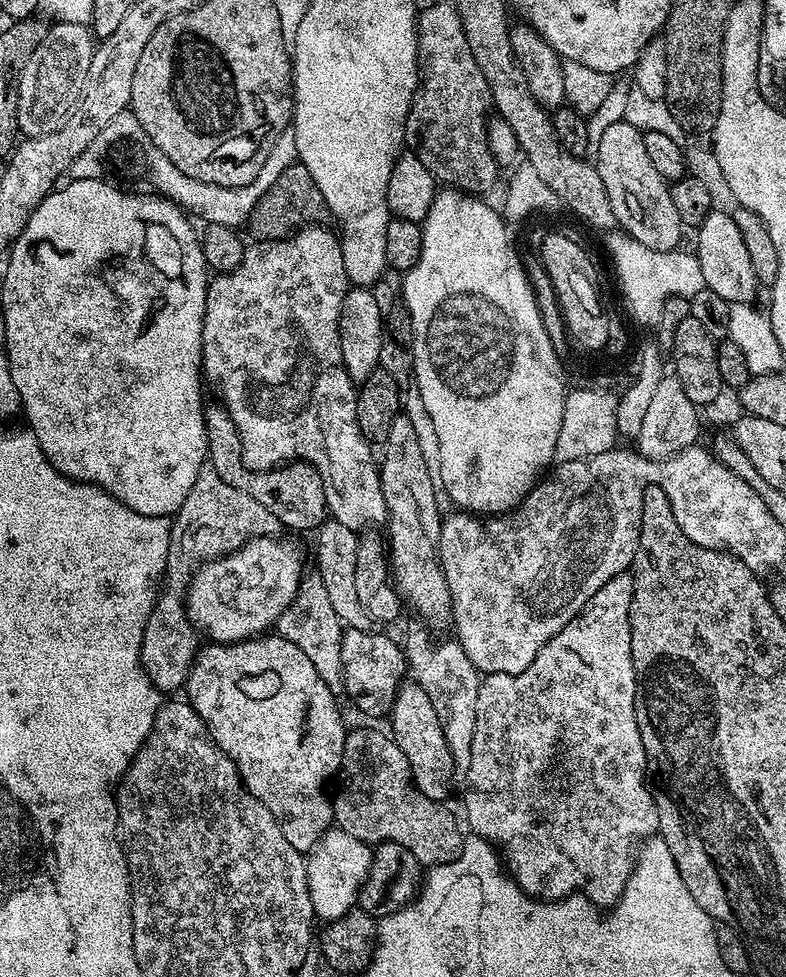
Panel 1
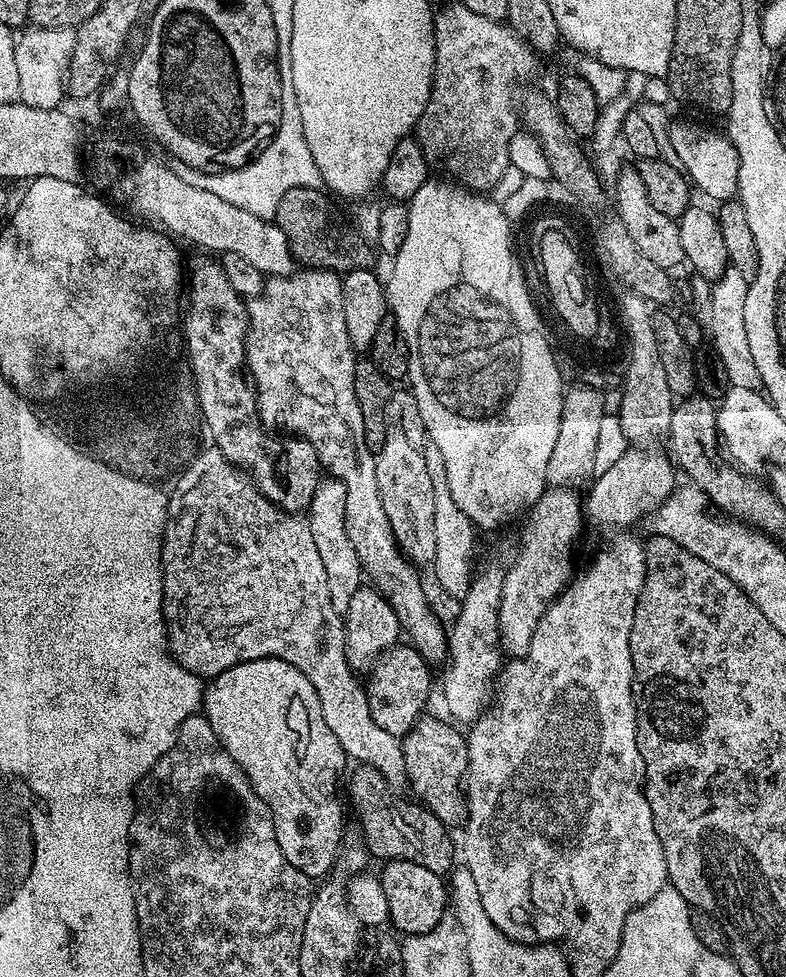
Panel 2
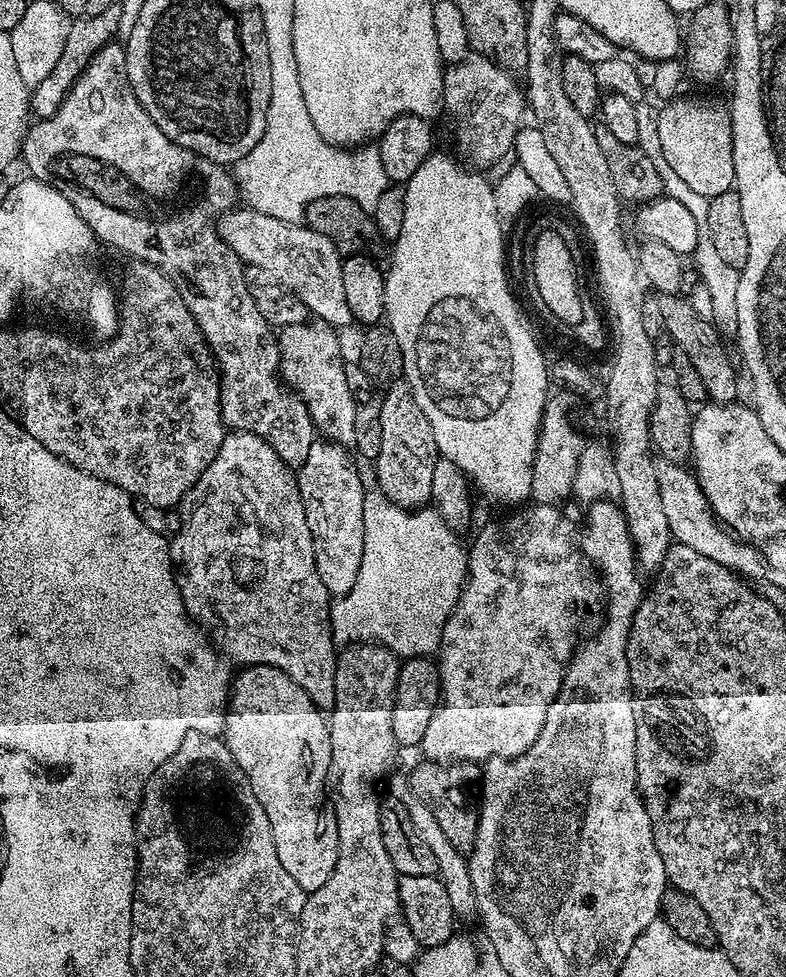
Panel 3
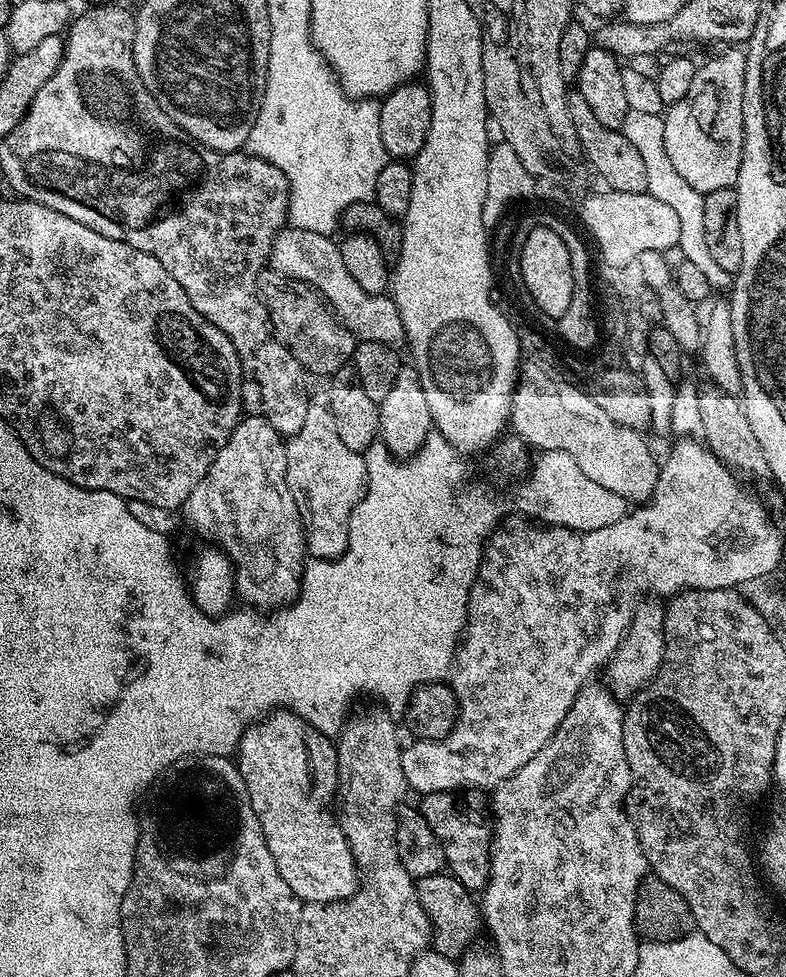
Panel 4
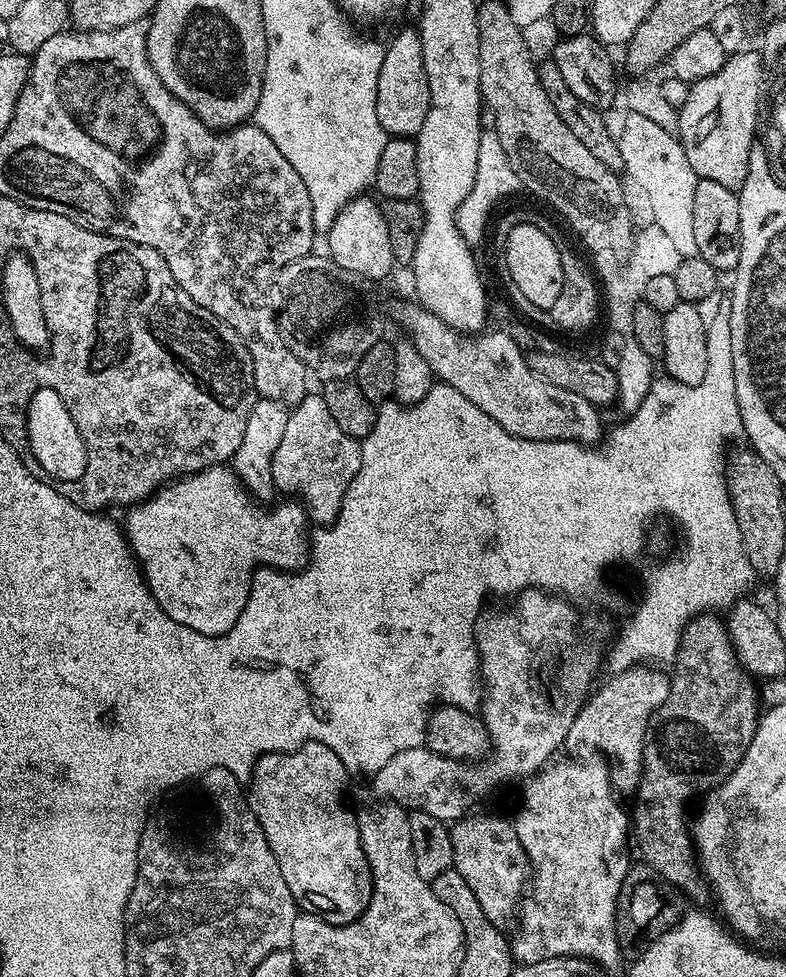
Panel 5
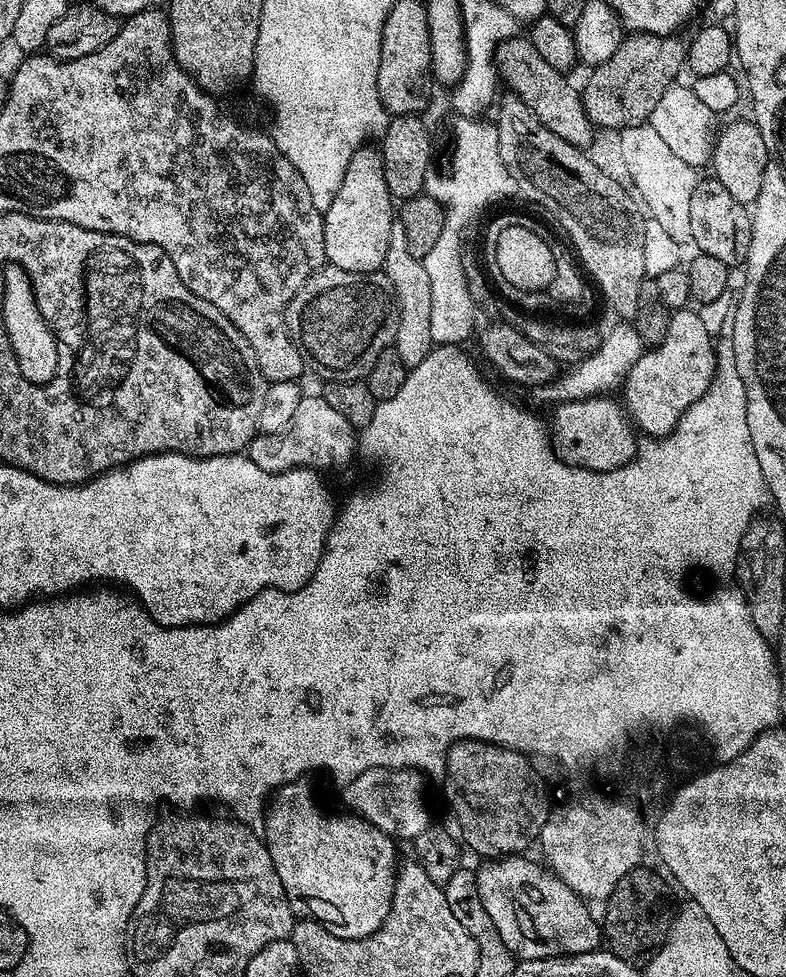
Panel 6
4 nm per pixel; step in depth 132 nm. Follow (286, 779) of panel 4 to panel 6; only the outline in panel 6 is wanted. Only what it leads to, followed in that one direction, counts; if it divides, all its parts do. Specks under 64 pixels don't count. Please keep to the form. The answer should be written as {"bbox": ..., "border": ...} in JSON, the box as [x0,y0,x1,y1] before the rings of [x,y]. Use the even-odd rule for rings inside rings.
{"bbox":[262,782,398,940],"border":[[[304,782],[285,784],[271,797],[262,829],[264,845],[274,862],[274,870],[278,870],[278,878],[282,878],[282,886],[297,917],[317,920],[327,932],[343,940],[366,938],[379,930],[392,909],[398,867],[397,841],[358,815],[331,816],[323,812],[315,794],[306,785]]]}

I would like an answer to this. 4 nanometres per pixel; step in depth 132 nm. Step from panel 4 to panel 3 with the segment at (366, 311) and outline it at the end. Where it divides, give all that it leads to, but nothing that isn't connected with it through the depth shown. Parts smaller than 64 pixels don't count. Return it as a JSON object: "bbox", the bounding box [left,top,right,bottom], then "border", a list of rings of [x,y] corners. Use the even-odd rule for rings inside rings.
{"bbox":[218,206,353,330],"border":[[[237,206],[223,213],[218,220],[218,231],[222,242],[226,242],[245,265],[252,267],[253,264],[268,275],[265,277],[295,294],[317,321],[337,330],[353,323],[342,286],[342,254],[328,236],[318,234],[303,223],[278,222],[278,218],[270,218],[247,206]]]}

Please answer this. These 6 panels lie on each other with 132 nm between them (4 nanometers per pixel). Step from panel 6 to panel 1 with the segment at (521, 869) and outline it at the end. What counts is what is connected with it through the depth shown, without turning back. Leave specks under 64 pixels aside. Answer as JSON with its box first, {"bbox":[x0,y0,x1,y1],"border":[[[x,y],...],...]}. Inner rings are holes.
{"bbox":[390,682,456,801],"border":[[[415,682],[401,683],[400,689],[396,691],[396,697],[394,698],[394,706],[390,713],[391,720],[390,735],[402,750],[402,754],[406,754],[406,762],[410,762],[412,781],[416,783],[416,789],[422,794],[426,794],[426,798],[431,800],[447,801],[448,787],[451,786],[452,776],[454,777],[456,772],[454,758],[450,754],[450,746],[446,746],[446,734],[442,734],[442,722],[438,722],[438,710],[434,710],[426,690],[422,690],[420,684]]]}

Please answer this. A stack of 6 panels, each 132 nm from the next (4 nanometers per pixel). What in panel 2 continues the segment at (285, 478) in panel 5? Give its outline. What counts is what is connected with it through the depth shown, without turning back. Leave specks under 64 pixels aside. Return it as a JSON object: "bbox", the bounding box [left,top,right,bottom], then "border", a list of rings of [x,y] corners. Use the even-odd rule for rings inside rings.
{"bbox":[306,478,362,613],"border":[[[331,478],[321,479],[314,490],[310,506],[306,509],[306,519],[310,526],[310,534],[314,534],[314,546],[318,546],[318,554],[322,557],[322,567],[326,569],[326,590],[330,590],[330,602],[334,610],[344,613],[350,606],[350,598],[354,598],[354,590],[362,587],[362,573],[358,554],[354,554],[354,546],[350,546],[350,538],[346,538],[346,490],[342,482]]]}

